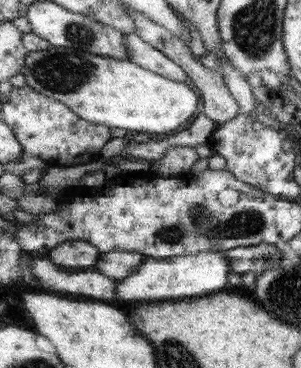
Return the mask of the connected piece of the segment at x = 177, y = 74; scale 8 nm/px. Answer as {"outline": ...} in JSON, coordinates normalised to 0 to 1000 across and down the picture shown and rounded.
{"outline":[[[422,92],[422,128],[435,163],[472,185],[488,185],[498,196],[545,207],[551,215],[585,217],[585,223],[625,226],[631,217],[631,207],[588,168],[522,130],[498,125],[458,92]]]}

